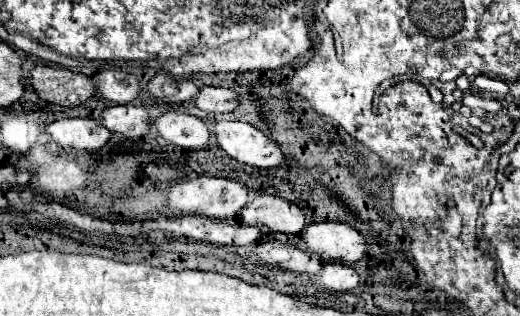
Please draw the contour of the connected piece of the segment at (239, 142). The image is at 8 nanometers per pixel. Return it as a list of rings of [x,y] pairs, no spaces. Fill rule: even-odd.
[[[221,120],[215,124],[215,140],[221,150],[241,164],[257,168],[273,168],[283,160],[281,150],[261,130],[245,122]]]

